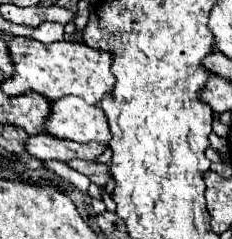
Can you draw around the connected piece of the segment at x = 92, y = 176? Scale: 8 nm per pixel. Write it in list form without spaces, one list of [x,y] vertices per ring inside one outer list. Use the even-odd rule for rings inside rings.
[[[67,162],[73,170],[85,174],[93,184],[97,186],[107,186],[113,176],[111,176],[111,170],[109,170],[109,164],[97,164],[97,162]]]

